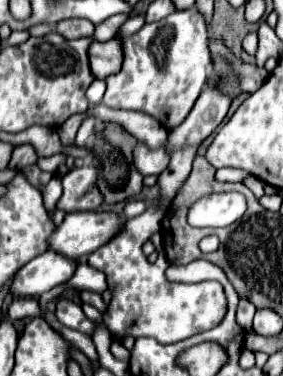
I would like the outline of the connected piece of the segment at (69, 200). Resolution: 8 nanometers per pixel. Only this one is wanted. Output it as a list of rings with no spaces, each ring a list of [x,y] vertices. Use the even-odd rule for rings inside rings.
[[[96,167],[72,169],[62,179],[64,193],[56,209],[69,213],[74,211],[96,211],[102,205],[102,193],[98,191],[98,171]]]

